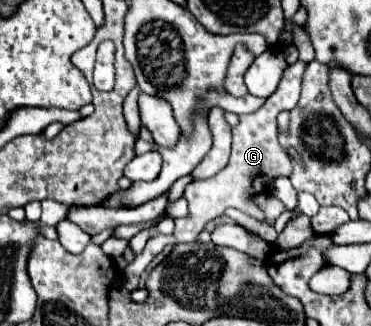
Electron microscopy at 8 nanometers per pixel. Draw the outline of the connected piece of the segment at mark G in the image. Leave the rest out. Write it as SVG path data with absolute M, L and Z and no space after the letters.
M298 60L294 64L290 64L286 70L284 70L284 76L278 84L278 90L264 102L264 106L254 112L254 114L246 114L246 116L240 116L240 124L236 128L232 128L232 134L234 134L234 140L232 140L232 156L230 156L230 162L226 168L222 168L216 176L212 178L206 178L206 180L192 180L184 194L186 194L186 200L188 200L188 206L192 206L194 210L200 210L202 208L202 214L196 214L196 216L202 216L202 226L216 218L216 216L222 216L226 208L234 206L234 208L240 208L242 212L254 216L254 218L262 218L264 214L258 210L258 206L252 202L252 196L268 190L268 184L276 178L276 176L290 176L292 172L292 164L290 164L290 158L286 154L286 150L278 144L278 132L276 132L276 116L280 110L292 110L300 98L300 82L302 82L302 74L306 70L306 62Z

